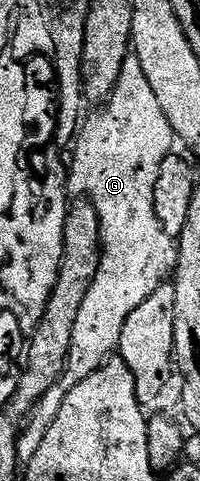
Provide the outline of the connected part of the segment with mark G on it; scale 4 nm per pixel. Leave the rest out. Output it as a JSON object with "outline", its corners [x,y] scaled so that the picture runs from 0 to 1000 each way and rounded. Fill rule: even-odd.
{"outline":[[[650,112],[615,129],[575,187],[520,222],[470,233],[485,235],[445,252],[420,252],[395,289],[360,310],[365,343],[350,339],[335,349],[335,391],[370,410],[420,412],[465,424],[495,445],[505,551],[455,603],[435,603],[435,622],[415,636],[395,636],[395,661],[375,661],[375,694],[355,694],[355,728],[325,773],[285,788],[275,802],[215,819],[140,867],[145,884],[130,890],[120,884],[90,904],[85,952],[105,960],[175,952],[175,942],[195,938],[235,894],[255,894],[255,877],[275,877],[335,819],[375,811],[415,786],[475,778],[475,769],[495,769],[590,730],[615,669],[655,661],[655,644],[675,644],[675,636],[715,636],[715,628],[735,628],[735,620],[755,620],[755,611],[775,611],[775,603],[795,603],[795,595],[860,576],[885,553],[870,493],[825,484],[775,445],[775,378],[795,370],[795,345],[815,345],[815,328],[870,314],[875,285],[855,254],[835,254],[835,237],[815,237],[815,220],[795,220],[795,204],[775,204],[775,187],[755,187],[755,170],[735,170],[735,154],[715,154],[715,137],[680,112]]]}

